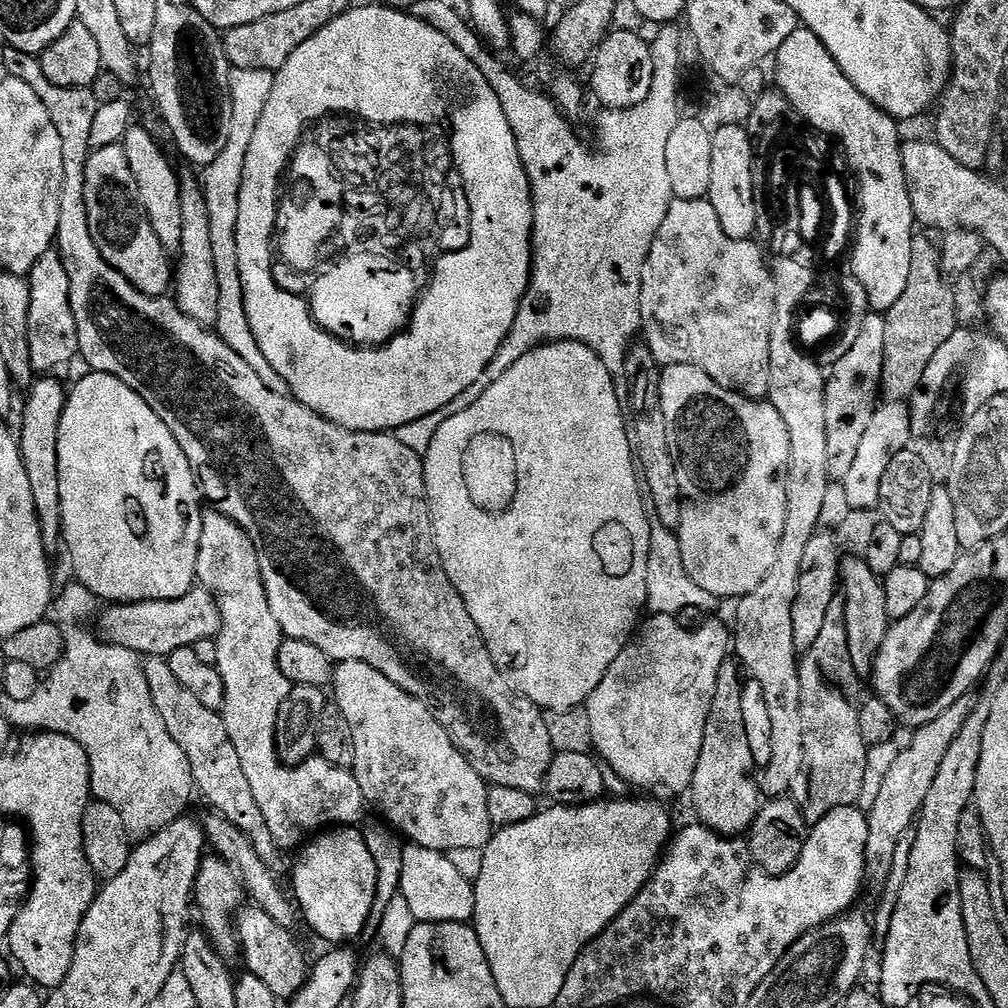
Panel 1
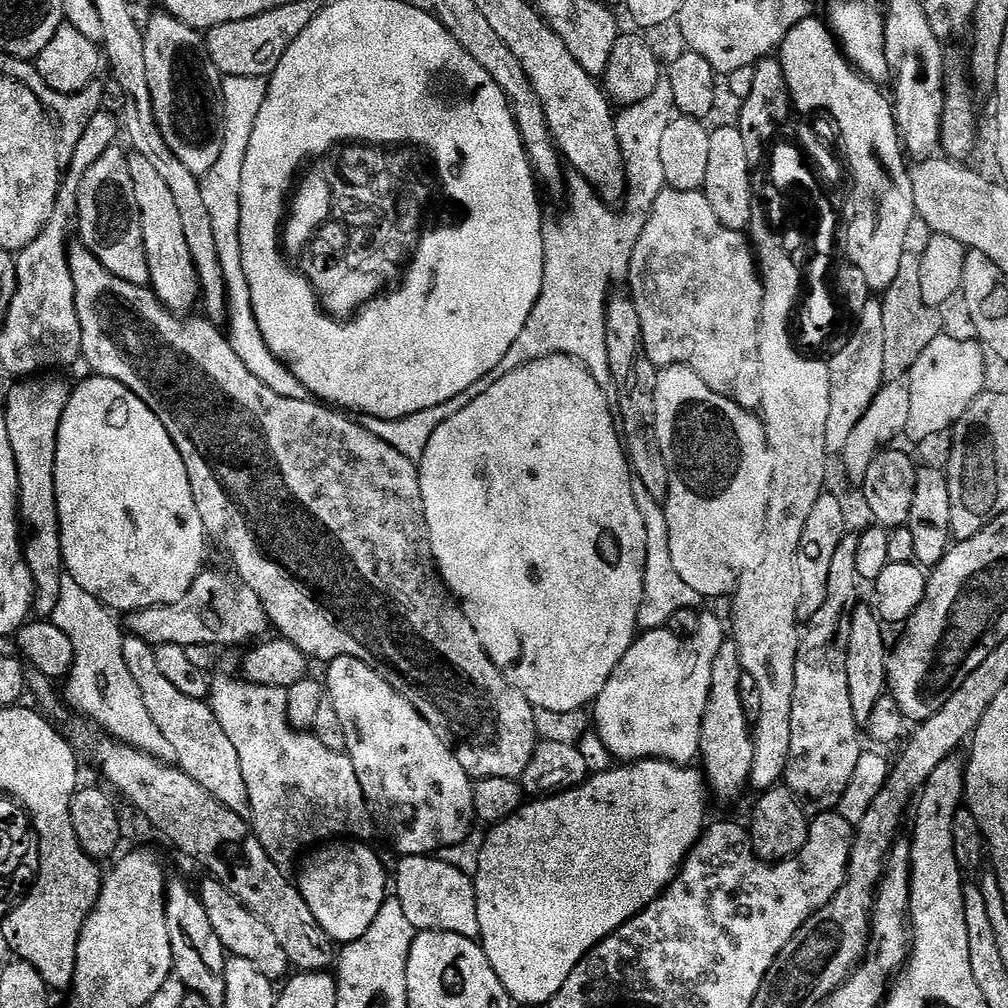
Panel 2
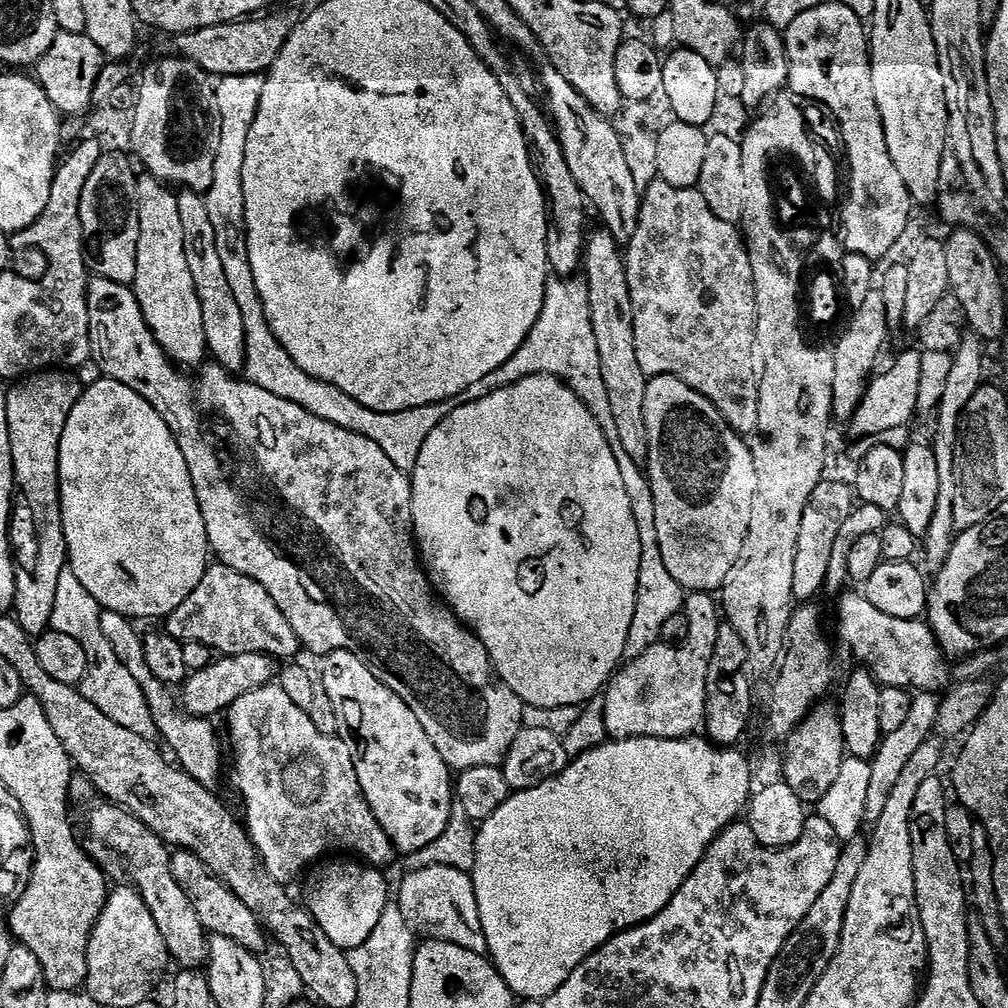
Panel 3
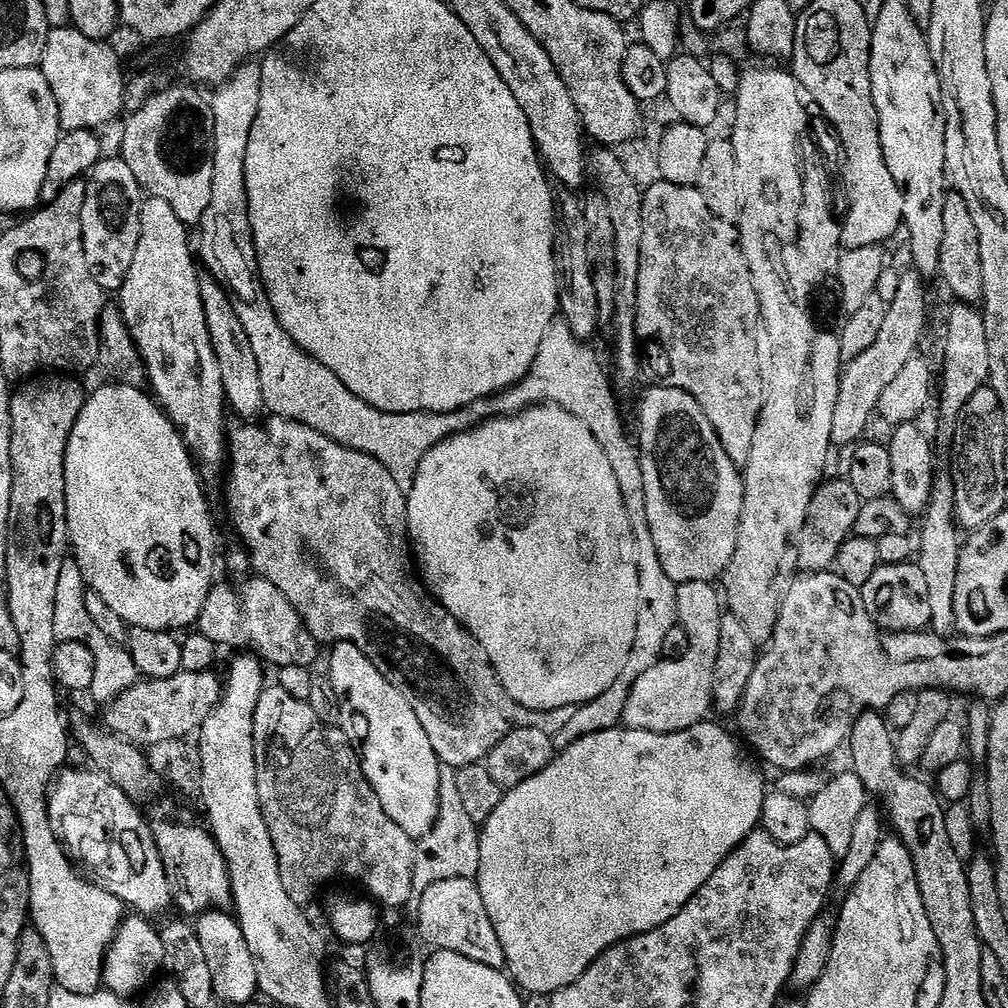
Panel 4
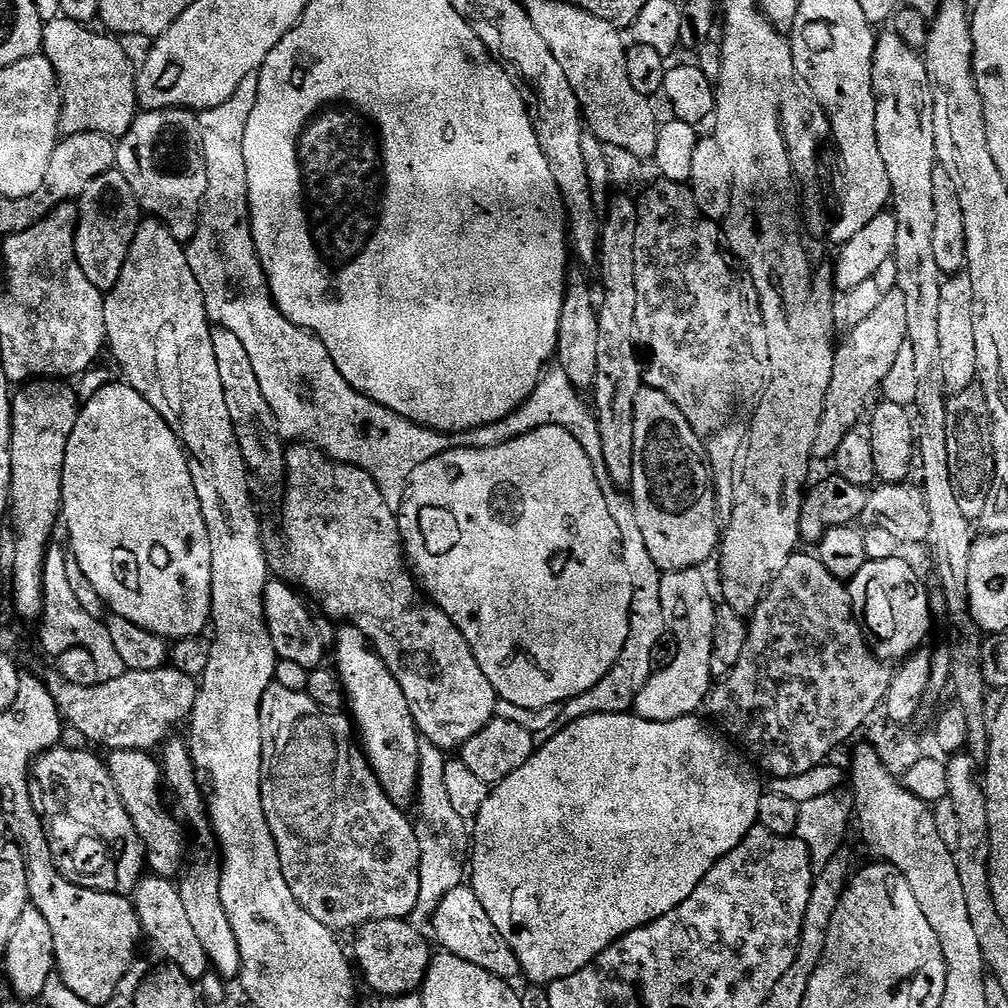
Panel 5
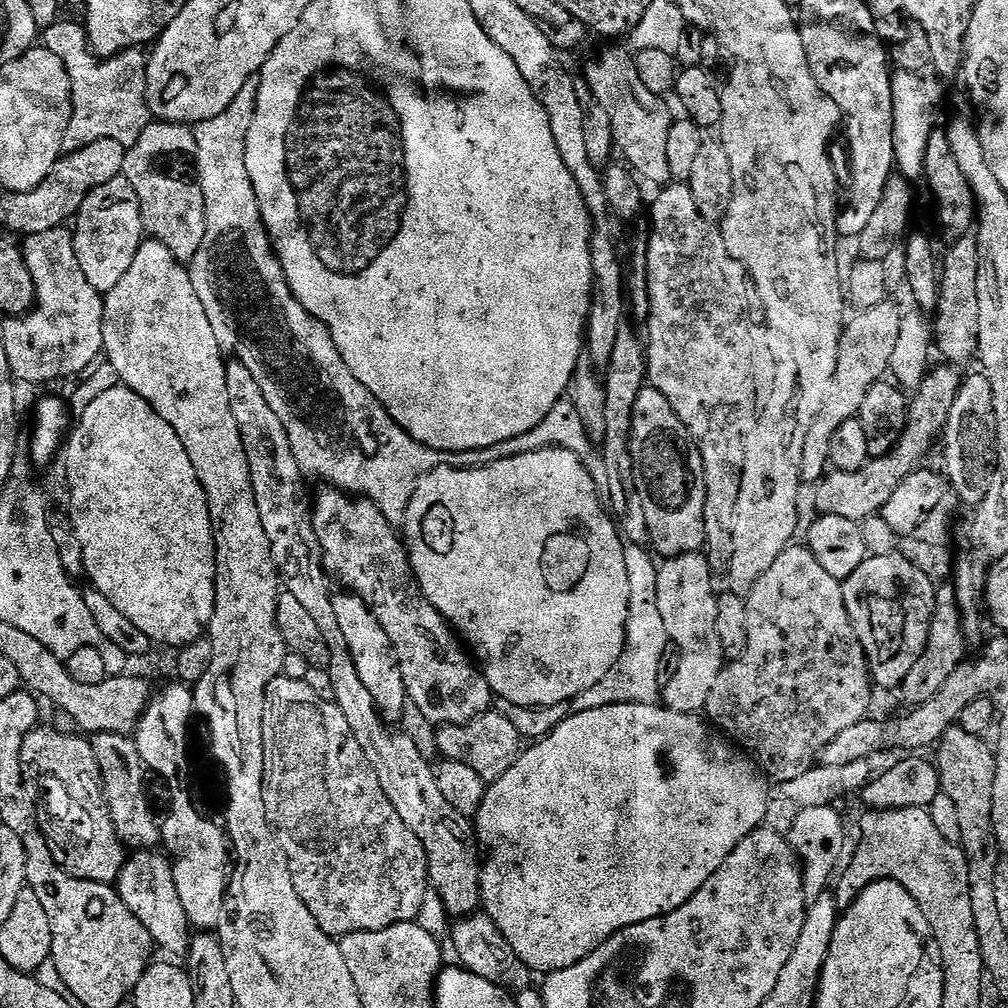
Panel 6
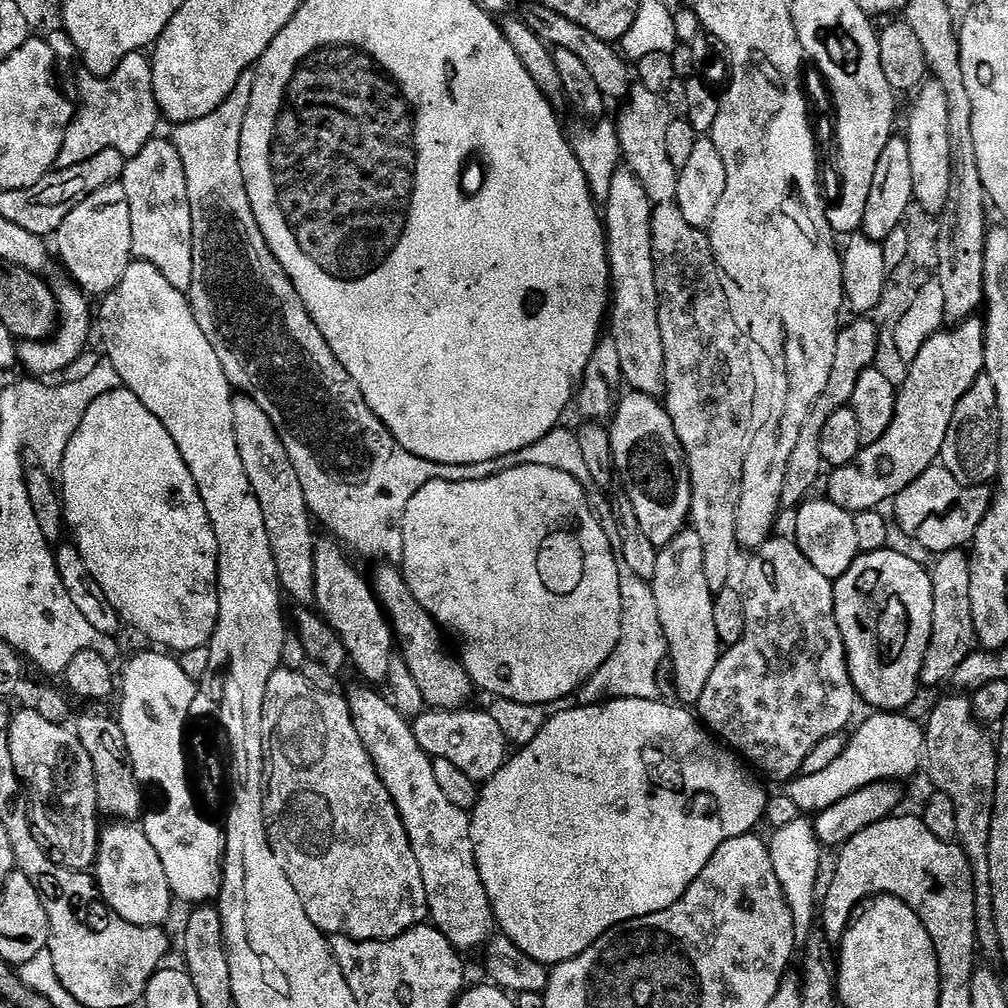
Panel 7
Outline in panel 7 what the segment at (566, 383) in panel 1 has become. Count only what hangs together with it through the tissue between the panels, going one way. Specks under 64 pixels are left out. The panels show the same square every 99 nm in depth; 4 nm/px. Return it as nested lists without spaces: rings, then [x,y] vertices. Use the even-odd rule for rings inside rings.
[[[514,466],[510,470],[502,470],[502,474],[492,474],[490,478],[482,478],[481,480],[463,480],[462,482],[435,480],[434,482],[426,482],[426,486],[422,486],[422,490],[418,490],[418,494],[414,494],[414,498],[410,498],[410,502],[406,506],[403,521],[398,529],[404,539],[402,571],[405,582],[410,586],[414,598],[418,598],[418,602],[422,602],[422,606],[436,619],[441,629],[445,633],[453,632],[460,639],[459,659],[462,661],[464,669],[470,674],[473,685],[479,691],[481,688],[482,691],[489,692],[489,697],[513,700],[514,702],[522,702],[523,704],[545,704],[546,702],[554,702],[558,698],[566,698],[567,696],[575,697],[580,689],[583,688],[585,682],[602,666],[602,662],[606,662],[606,658],[610,658],[610,654],[614,654],[614,646],[618,646],[620,619],[622,618],[622,590],[620,589],[621,561],[618,559],[618,552],[614,547],[614,541],[606,538],[606,530],[602,530],[602,526],[598,526],[598,518],[592,513],[592,507],[586,498],[584,487],[570,474],[566,474],[562,470],[554,470],[550,466]]]

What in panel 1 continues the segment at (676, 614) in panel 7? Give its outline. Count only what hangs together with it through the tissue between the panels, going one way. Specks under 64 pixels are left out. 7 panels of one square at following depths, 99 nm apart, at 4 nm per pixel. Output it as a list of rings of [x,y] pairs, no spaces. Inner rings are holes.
[[[652,614],[643,621],[642,627],[629,640],[628,645],[622,650],[622,654],[618,654],[618,658],[614,658],[614,662],[610,666],[610,670],[606,670],[606,678],[602,678],[602,682],[598,682],[598,690],[594,690],[594,694],[590,694],[586,705],[590,714],[590,734],[592,735],[592,746],[595,755],[599,757],[603,763],[608,764],[614,770],[614,774],[631,785],[633,789],[641,788],[644,794],[660,794],[656,792],[684,792],[687,793],[692,786],[694,778],[694,770],[698,770],[698,758],[702,754],[702,734],[706,734],[706,718],[710,714],[710,702],[714,698],[714,690],[718,682],[718,670],[722,666],[724,660],[730,656],[730,628],[718,621],[709,619],[700,628],[683,628],[678,626],[675,615],[661,616]]]

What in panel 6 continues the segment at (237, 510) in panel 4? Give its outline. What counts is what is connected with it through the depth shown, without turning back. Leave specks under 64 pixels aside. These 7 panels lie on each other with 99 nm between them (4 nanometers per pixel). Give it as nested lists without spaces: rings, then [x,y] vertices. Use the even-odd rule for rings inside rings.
[[[331,486],[321,489],[311,501],[311,506],[314,534],[318,534],[324,555],[324,568],[337,585],[344,584],[340,586],[351,590],[362,602],[366,602],[382,630],[386,630],[400,663],[410,703],[418,706],[418,710],[422,710],[422,714],[433,726],[468,724],[489,711],[494,704],[492,687],[486,682],[484,673],[474,663],[452,625],[422,594],[401,533],[389,524],[382,510],[378,510],[372,500],[353,496]]]

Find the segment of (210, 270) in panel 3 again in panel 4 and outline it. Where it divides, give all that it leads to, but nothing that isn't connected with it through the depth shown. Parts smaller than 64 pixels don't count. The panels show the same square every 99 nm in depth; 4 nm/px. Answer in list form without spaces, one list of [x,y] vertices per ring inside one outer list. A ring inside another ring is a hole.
[[[201,275],[200,293],[202,306],[206,310],[206,330],[210,330],[210,342],[218,358],[218,370],[222,370],[222,386],[227,407],[232,408],[245,421],[257,419],[259,412],[265,411],[262,394],[262,378],[258,375],[258,358],[254,358],[254,349],[250,347],[250,337],[242,327],[242,321],[234,311],[232,300],[224,285],[215,276]]]

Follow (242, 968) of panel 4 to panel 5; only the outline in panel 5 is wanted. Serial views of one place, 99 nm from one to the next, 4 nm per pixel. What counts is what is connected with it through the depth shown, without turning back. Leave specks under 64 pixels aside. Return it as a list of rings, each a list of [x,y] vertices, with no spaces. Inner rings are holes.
[[[172,738],[163,745],[162,753],[162,776],[174,791],[180,795],[180,808],[184,811],[183,819],[189,820],[192,823],[192,828],[198,835],[204,836],[200,840],[200,845],[196,849],[191,849],[190,860],[191,863],[187,865],[186,871],[179,877],[178,887],[182,894],[182,903],[186,909],[186,915],[188,916],[191,924],[194,925],[194,931],[198,939],[202,941],[202,950],[206,950],[206,958],[209,965],[214,969],[215,975],[223,978],[225,981],[235,981],[240,975],[240,951],[238,950],[238,942],[234,938],[234,926],[230,926],[230,918],[226,918],[226,906],[222,906],[222,894],[220,893],[220,874],[222,871],[222,856],[218,851],[217,845],[214,843],[213,837],[209,835],[212,832],[212,822],[208,815],[208,806],[206,803],[205,793],[200,793],[200,784],[196,781],[198,777],[198,769],[195,764],[192,763],[192,753],[189,745],[184,744],[177,738]]]

